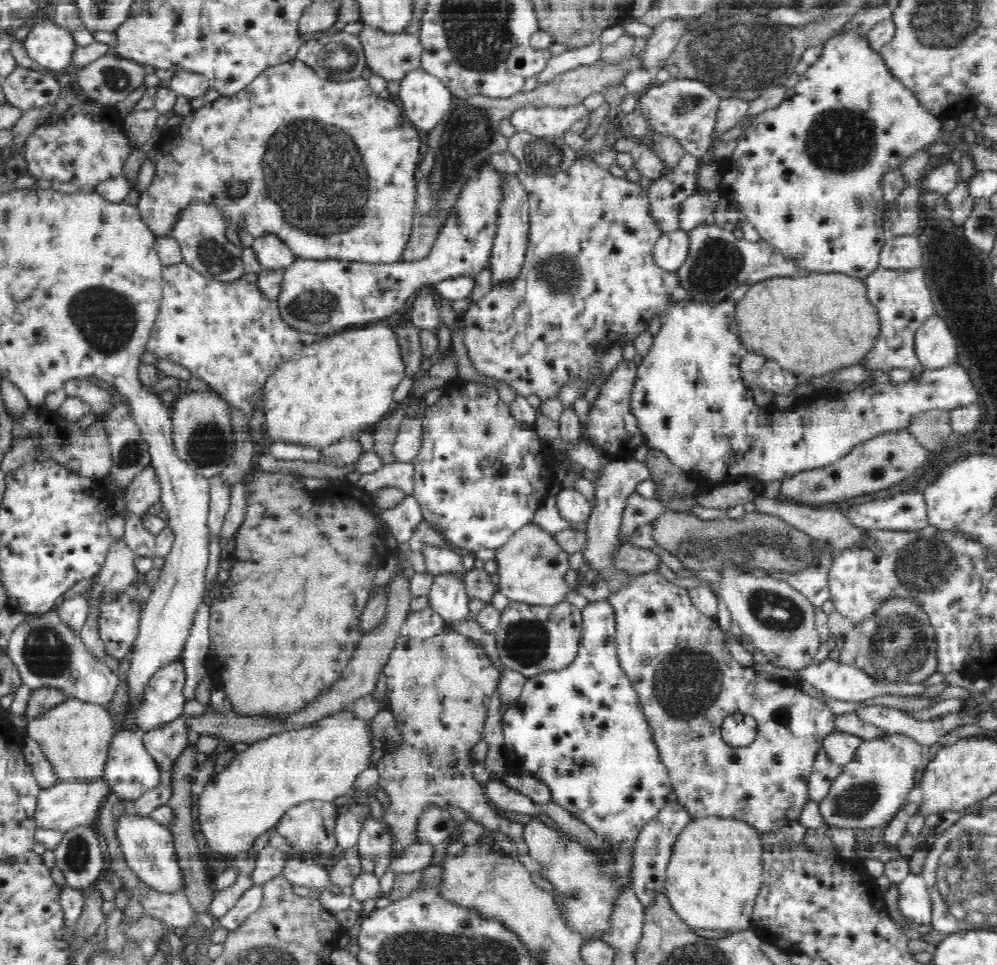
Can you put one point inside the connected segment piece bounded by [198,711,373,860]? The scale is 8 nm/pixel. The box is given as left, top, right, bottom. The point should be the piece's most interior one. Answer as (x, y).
(257, 788)

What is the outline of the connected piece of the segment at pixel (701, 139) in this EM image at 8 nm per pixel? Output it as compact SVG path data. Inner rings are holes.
M670 79L662 84L653 84L643 97L639 98L643 112L653 126L652 133L671 134L679 139L685 152L692 154L698 167L711 157L714 146L715 118L722 99L710 87L695 80Z

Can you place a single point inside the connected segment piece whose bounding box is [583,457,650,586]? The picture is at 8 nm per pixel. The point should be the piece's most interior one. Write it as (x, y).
(617, 479)

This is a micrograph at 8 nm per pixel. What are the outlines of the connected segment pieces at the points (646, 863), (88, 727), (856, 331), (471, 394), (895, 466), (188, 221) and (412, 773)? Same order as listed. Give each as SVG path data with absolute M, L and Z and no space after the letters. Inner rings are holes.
M668 801L658 814L651 820L637 836L635 842L635 865L633 870L635 895L644 909L644 916L655 907L660 895L665 894L667 868L673 853L673 846L680 833L693 821L690 811L677 801Z
M67 699L46 712L44 718L32 722L25 736L42 748L44 759L52 765L52 771L60 782L93 781L103 776L108 744L116 732L105 706Z
M809 273L798 278L765 280L748 288L734 308L738 336L748 351L772 358L784 370L800 372L810 381L836 368L861 363L874 348L882 328L878 309L868 298L865 281L842 273ZM810 326L814 326L814 332L806 332ZM810 334L816 338L816 346L806 350Z
M466 382L460 388L452 388L446 396L441 396L433 405L424 407L421 411L420 425L422 425L422 444L419 454L413 460L415 470L415 493L414 498L423 510L423 520L429 522L433 529L441 530L443 534L450 540L451 544L468 550L468 552L478 552L478 550L496 550L506 544L506 541L517 530L523 526L533 522L535 514L540 508L540 502L546 498L552 482L542 481L546 480L546 456L544 455L544 445L540 443L535 430L528 430L522 428L512 415L510 415L509 406L502 402L498 396L496 388L482 385L474 385Z
M907 429L897 430L873 438L852 450L850 455L837 463L815 471L806 471L785 480L779 489L780 501L810 507L810 509L835 508L838 502L860 501L884 488L897 484L912 475L912 472L926 460L929 452L910 435Z
M196 200L189 203L174 220L168 238L180 246L183 263L192 270L219 282L231 283L242 278L246 272L241 259L242 250L229 240L228 224L228 218L222 210L212 203Z
M442 632L425 641L400 636L396 641L392 656L384 669L388 684L386 702L389 711L399 728L400 742L386 751L376 765L378 783L376 786L388 796L388 806L382 808L382 822L390 830L390 850L388 864L398 858L402 850L419 842L419 822L426 808L460 808L473 820L486 829L505 833L507 837L522 837L522 824L502 818L485 795L484 784L477 782L472 773L475 765L472 751L476 744L483 741L484 724L488 720L488 704L497 693L502 669L490 662L486 650L477 646L472 639L456 633Z

